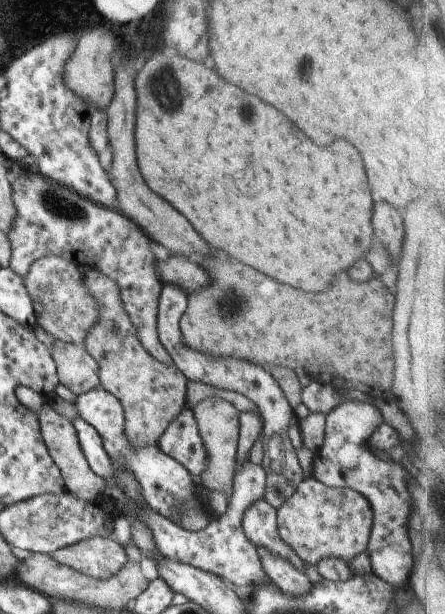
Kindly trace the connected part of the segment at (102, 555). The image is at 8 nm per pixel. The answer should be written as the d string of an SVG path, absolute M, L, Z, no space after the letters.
M108 537L83 539L75 545L67 545L65 549L51 553L50 556L57 563L67 565L95 580L115 577L128 560L124 547Z

